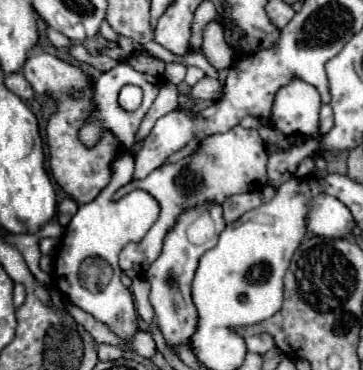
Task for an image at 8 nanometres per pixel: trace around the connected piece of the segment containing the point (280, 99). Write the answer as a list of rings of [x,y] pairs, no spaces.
[[[294,79],[276,93],[270,125],[284,135],[306,135],[318,139],[320,133],[320,93],[304,81]]]

